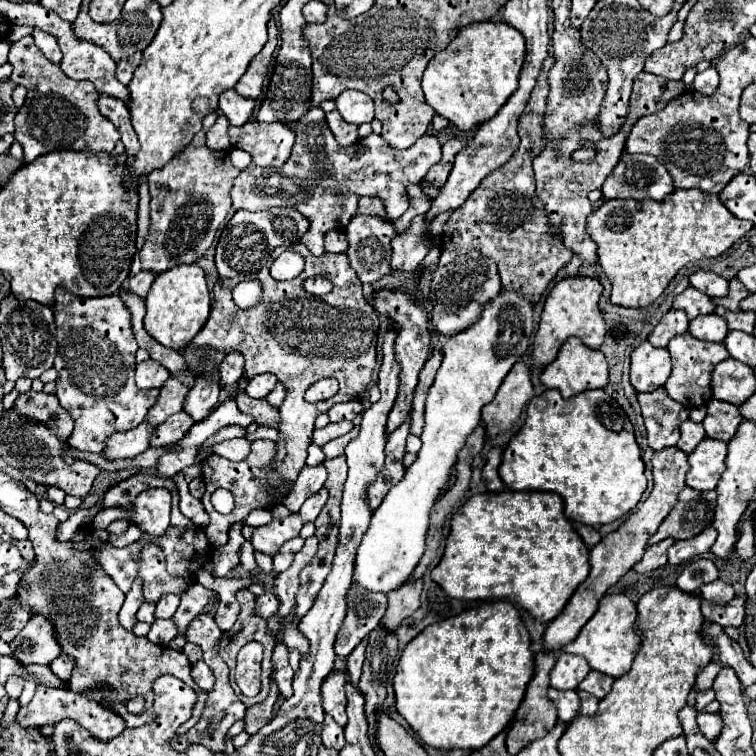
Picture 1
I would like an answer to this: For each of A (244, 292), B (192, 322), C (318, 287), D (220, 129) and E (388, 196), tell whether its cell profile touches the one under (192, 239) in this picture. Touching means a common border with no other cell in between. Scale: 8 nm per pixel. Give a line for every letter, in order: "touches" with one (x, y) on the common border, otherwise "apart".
A: apart
B: touches (176, 265)
C: apart
D: touches (206, 141)
E: touches (231, 188)

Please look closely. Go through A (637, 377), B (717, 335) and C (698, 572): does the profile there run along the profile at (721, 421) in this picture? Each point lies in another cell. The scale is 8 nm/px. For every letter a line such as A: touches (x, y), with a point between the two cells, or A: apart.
A: apart
B: apart
C: apart

